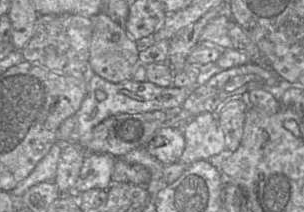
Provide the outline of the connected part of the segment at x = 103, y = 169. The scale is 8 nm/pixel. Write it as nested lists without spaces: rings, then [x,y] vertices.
[[[87,153],[75,183],[73,193],[91,189],[107,189],[112,183],[112,173],[117,158],[111,154]]]

